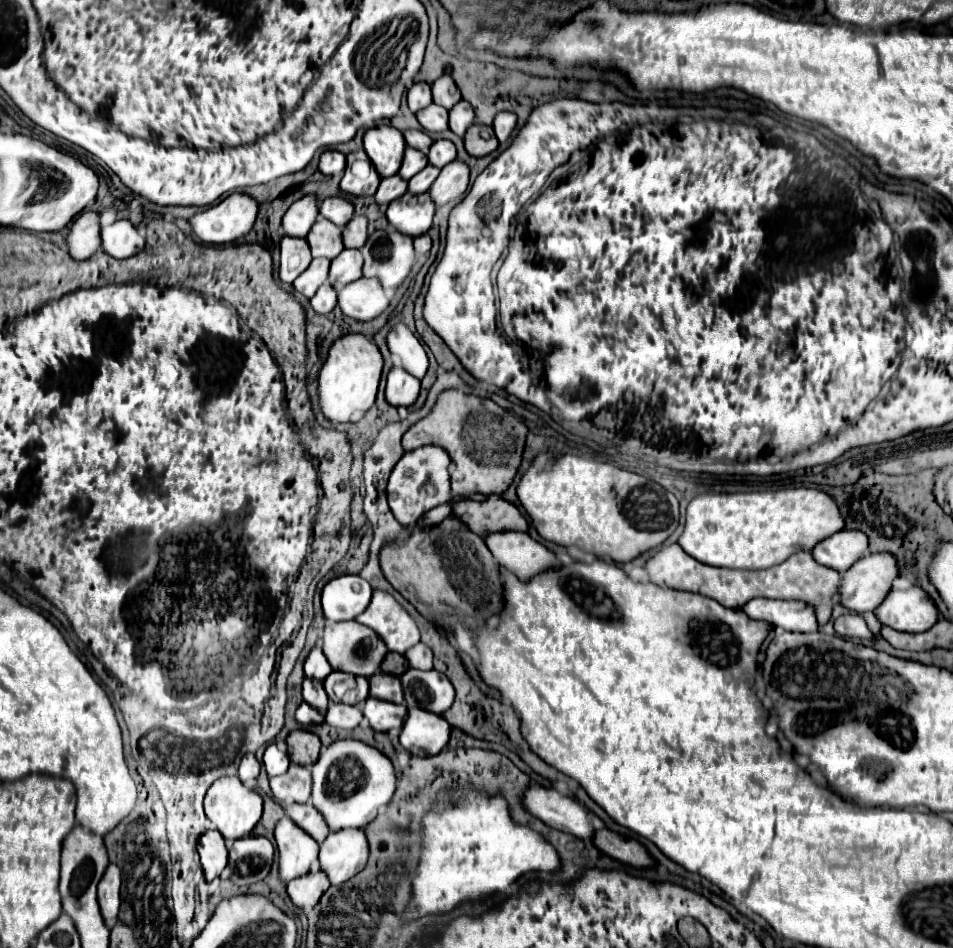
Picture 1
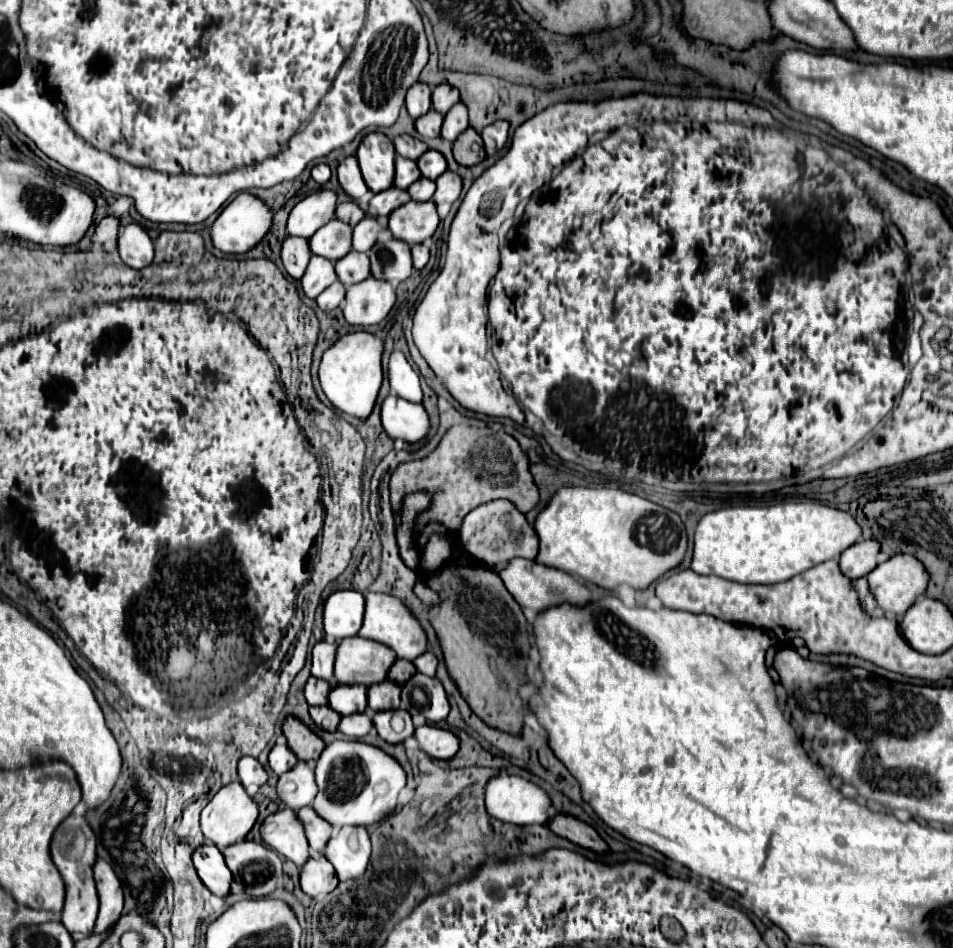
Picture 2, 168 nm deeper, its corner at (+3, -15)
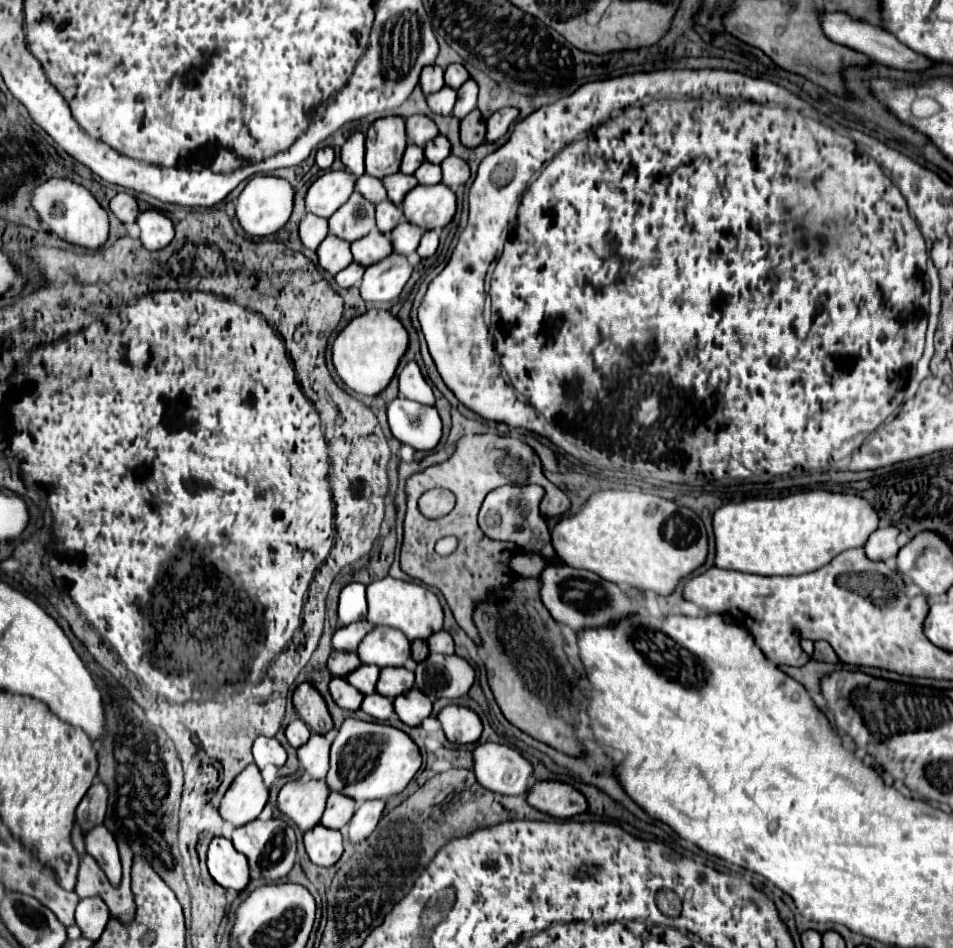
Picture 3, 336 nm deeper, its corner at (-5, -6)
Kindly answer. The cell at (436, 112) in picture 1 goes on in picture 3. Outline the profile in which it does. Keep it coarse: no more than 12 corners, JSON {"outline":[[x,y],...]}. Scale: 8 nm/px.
{"outline":[[443,86],[427,96],[427,104],[435,114],[451,114],[455,90]]}

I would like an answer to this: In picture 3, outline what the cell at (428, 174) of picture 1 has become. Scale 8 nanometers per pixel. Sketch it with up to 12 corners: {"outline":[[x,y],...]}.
{"outline":[[425,162],[415,172],[419,184],[439,184],[441,166]]}

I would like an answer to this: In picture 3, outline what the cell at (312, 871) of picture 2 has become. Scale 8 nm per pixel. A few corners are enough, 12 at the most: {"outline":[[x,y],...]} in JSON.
{"outline":[[317,824],[303,840],[311,862],[333,866],[343,854],[341,832]]}

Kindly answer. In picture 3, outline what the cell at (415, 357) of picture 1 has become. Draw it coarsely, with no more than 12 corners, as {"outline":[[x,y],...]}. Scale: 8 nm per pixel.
{"outline":[[409,362],[399,374],[399,394],[435,406],[431,386],[419,366]]}

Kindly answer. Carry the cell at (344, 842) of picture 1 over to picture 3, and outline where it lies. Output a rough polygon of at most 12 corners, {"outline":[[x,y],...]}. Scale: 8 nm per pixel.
{"outline":[[385,800],[363,802],[343,830],[355,844],[375,830]]}

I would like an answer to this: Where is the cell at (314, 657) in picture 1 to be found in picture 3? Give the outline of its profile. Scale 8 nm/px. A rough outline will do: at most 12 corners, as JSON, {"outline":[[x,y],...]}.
{"outline":[[367,620],[339,628],[333,650],[353,652],[375,628]]}

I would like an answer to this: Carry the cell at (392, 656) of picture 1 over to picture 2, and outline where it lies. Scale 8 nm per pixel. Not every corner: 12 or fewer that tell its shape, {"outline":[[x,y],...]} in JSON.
{"outline":[[397,659],[387,679],[403,685],[413,677],[411,661]]}

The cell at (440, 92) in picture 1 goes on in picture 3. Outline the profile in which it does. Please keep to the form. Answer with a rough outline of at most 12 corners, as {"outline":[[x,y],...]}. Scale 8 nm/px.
{"outline":[[463,64],[445,68],[445,84],[457,90],[467,78]]}

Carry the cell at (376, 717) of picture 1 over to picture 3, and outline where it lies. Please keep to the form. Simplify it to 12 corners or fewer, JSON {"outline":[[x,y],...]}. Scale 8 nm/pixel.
{"outline":[[417,688],[395,698],[395,712],[409,726],[431,714],[429,696]]}

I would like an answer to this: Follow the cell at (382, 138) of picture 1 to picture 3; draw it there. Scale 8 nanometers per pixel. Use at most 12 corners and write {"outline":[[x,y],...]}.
{"outline":[[377,118],[367,132],[365,170],[395,174],[405,120]]}

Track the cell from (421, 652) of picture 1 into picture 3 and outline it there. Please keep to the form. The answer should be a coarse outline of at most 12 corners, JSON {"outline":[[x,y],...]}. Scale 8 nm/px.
{"outline":[[447,630],[427,638],[431,654],[453,654],[453,638]]}

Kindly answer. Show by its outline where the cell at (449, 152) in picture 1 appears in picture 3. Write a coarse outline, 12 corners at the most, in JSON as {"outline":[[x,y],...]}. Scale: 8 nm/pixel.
{"outline":[[441,134],[427,142],[425,158],[441,164],[451,154],[449,140]]}

